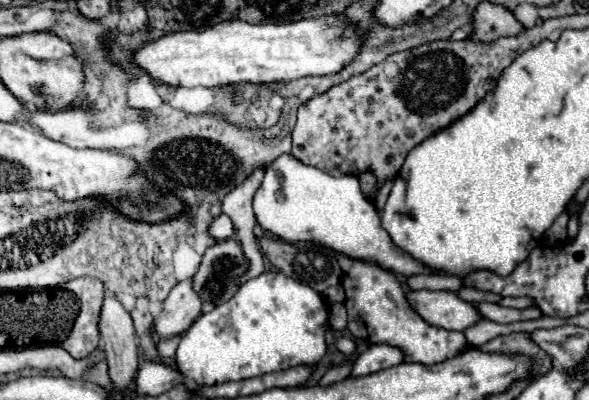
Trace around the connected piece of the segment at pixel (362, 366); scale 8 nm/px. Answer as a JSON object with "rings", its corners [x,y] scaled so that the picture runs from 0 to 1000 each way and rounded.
{"rings":[[[632,863],[618,883],[608,888],[598,938],[601,943],[628,938],[628,933],[638,933],[652,918],[669,918],[683,903],[686,903],[686,883],[679,883],[679,873],[672,873],[666,863]]]}

